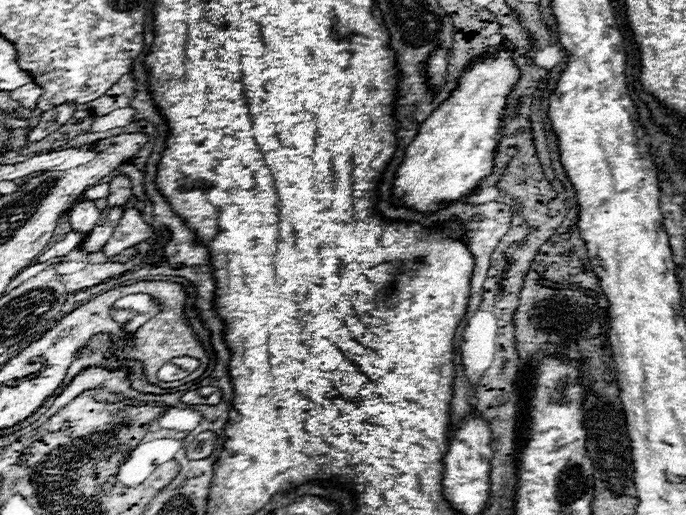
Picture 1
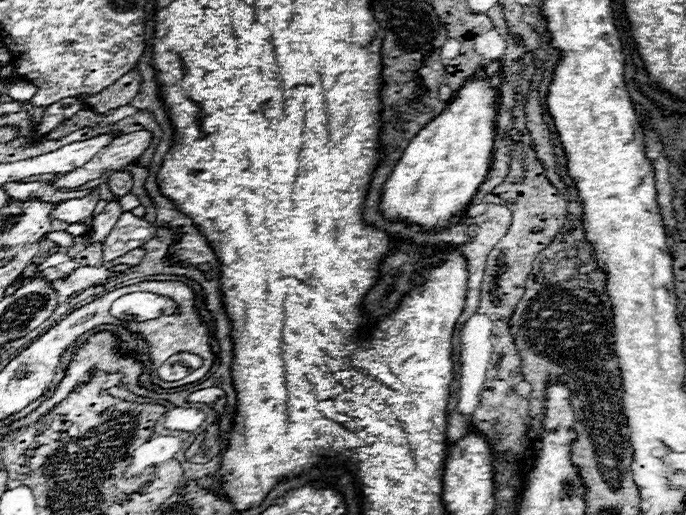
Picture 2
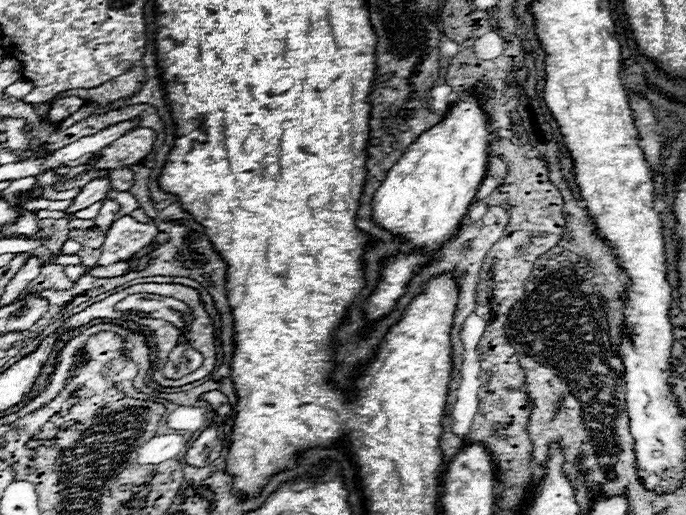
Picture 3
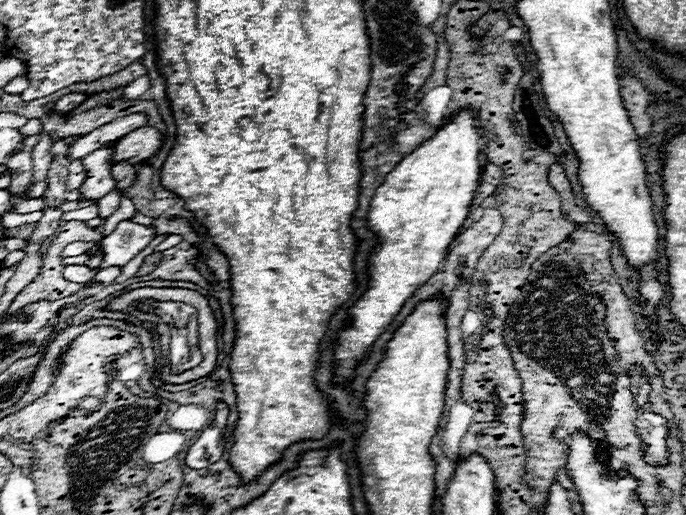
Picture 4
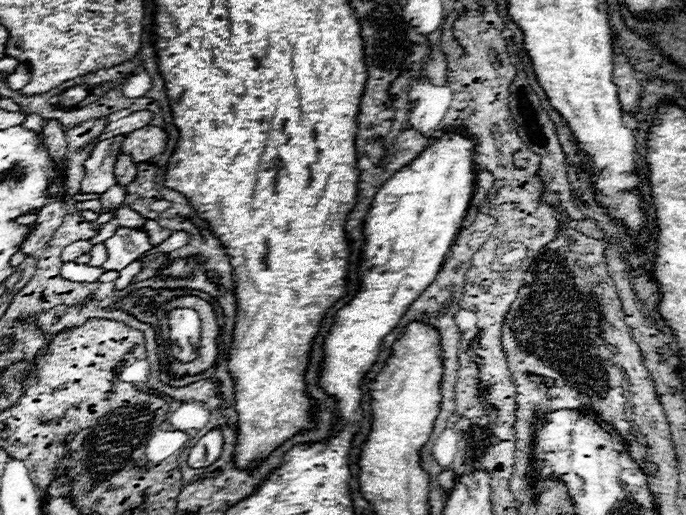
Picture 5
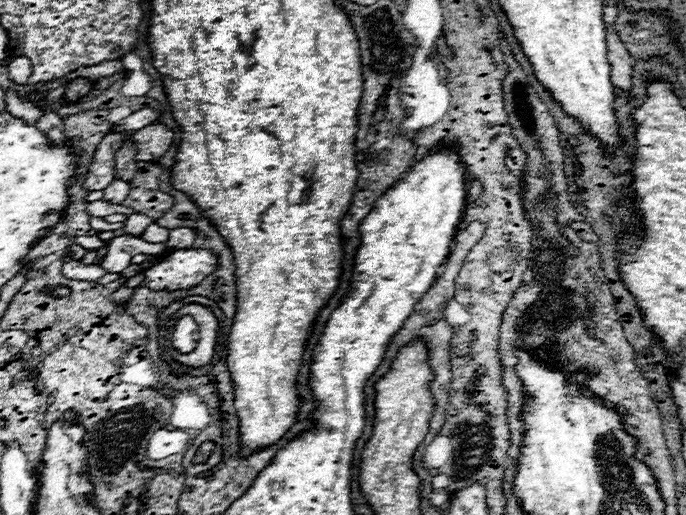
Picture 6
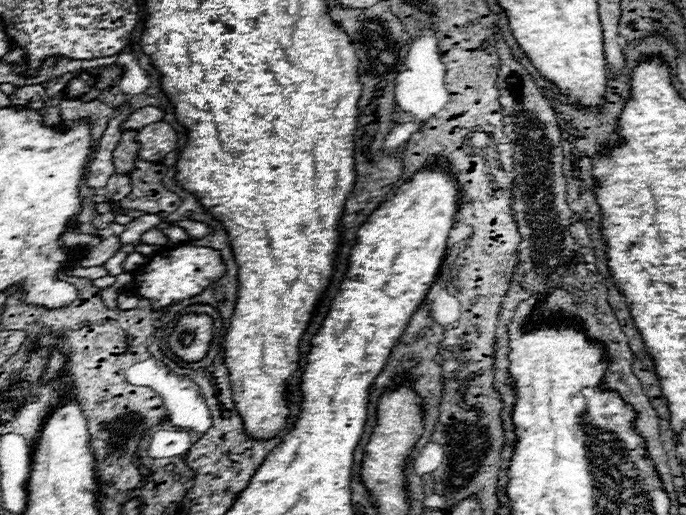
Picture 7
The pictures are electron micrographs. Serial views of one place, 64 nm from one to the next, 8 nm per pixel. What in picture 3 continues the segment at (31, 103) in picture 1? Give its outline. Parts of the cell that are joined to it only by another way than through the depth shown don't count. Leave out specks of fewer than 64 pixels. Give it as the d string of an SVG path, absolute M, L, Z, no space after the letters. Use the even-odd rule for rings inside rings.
M18 80L18 82L10 84L10 86L4 90L4 94L6 94L6 96L14 96L14 98L22 98L22 96L26 96L30 90L32 90L32 84L30 84L28 80Z

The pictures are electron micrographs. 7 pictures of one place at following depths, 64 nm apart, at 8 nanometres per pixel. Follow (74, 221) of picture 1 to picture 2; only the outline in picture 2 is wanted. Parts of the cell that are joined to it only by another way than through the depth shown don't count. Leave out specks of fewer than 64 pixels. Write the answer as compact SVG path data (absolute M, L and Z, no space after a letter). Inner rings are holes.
M92 192L92 194L84 196L84 198L72 198L72 200L64 202L62 206L58 206L54 210L54 218L64 220L68 224L78 222L78 220L84 220L84 222L90 224L92 222L90 214L92 214L92 210L94 210L94 206L96 206L98 200L100 200L98 192Z

